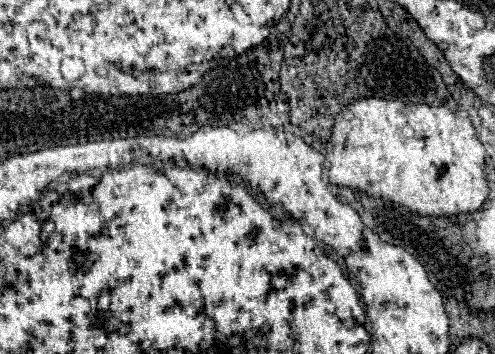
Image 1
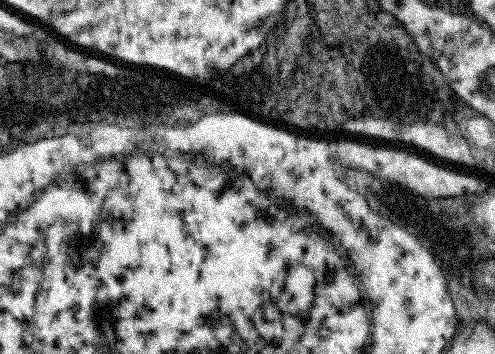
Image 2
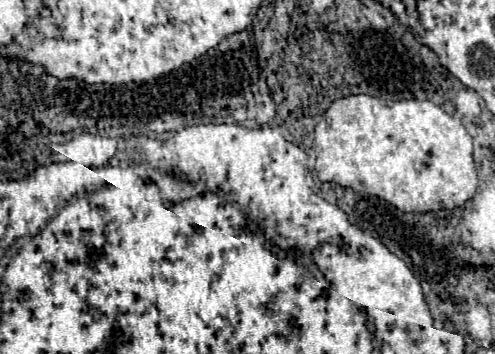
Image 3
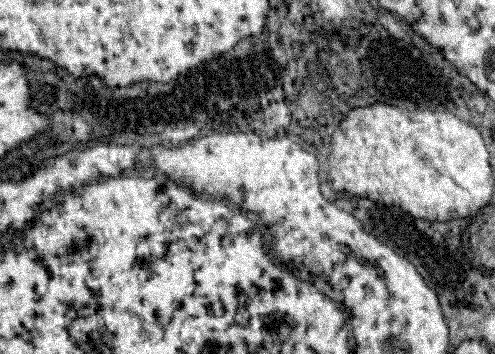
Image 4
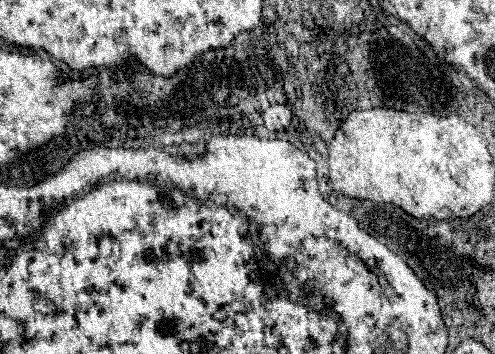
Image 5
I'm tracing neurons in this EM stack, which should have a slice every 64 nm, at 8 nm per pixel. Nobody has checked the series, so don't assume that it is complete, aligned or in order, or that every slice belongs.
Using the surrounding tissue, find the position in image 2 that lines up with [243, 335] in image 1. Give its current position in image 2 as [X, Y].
[245, 328]

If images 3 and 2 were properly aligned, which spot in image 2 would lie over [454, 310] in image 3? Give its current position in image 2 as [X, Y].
[475, 299]

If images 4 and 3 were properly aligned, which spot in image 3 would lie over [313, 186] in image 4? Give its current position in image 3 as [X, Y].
[298, 179]

